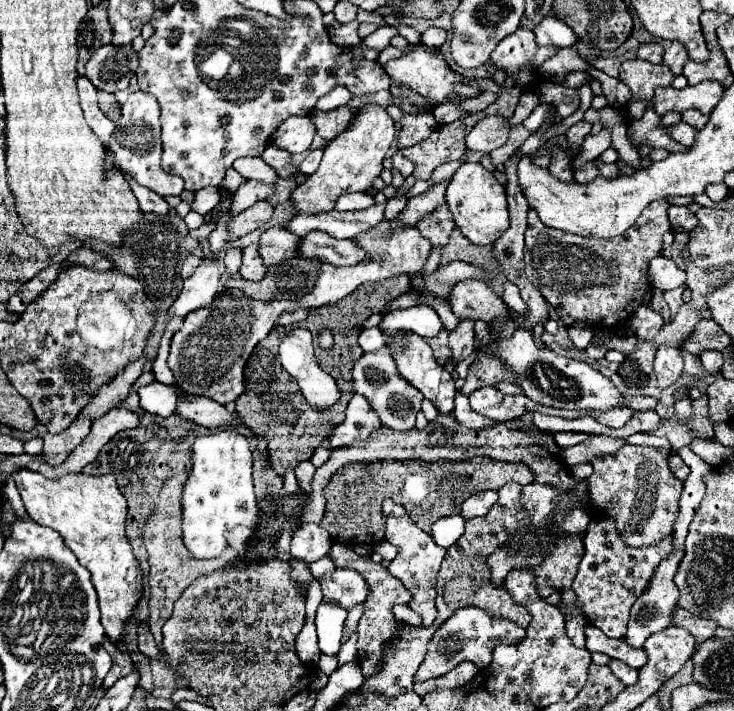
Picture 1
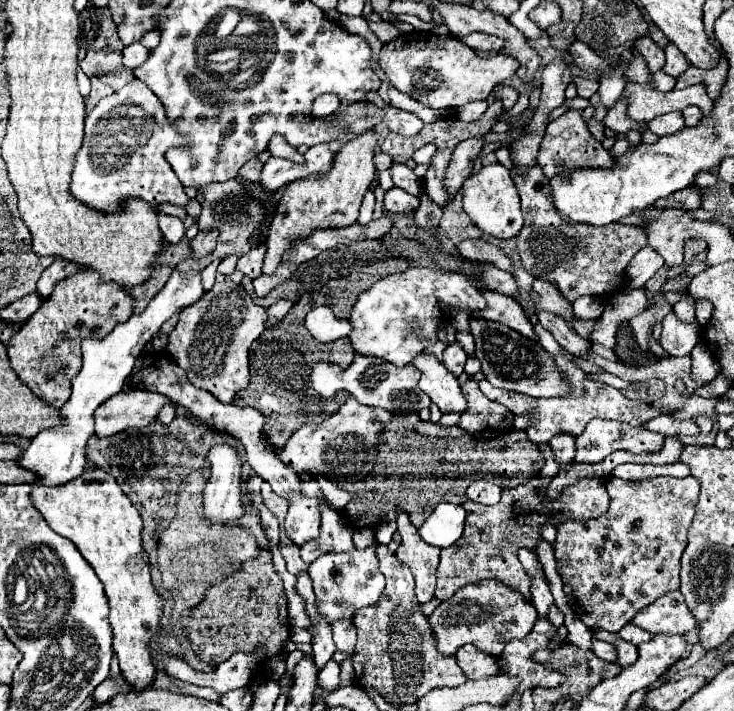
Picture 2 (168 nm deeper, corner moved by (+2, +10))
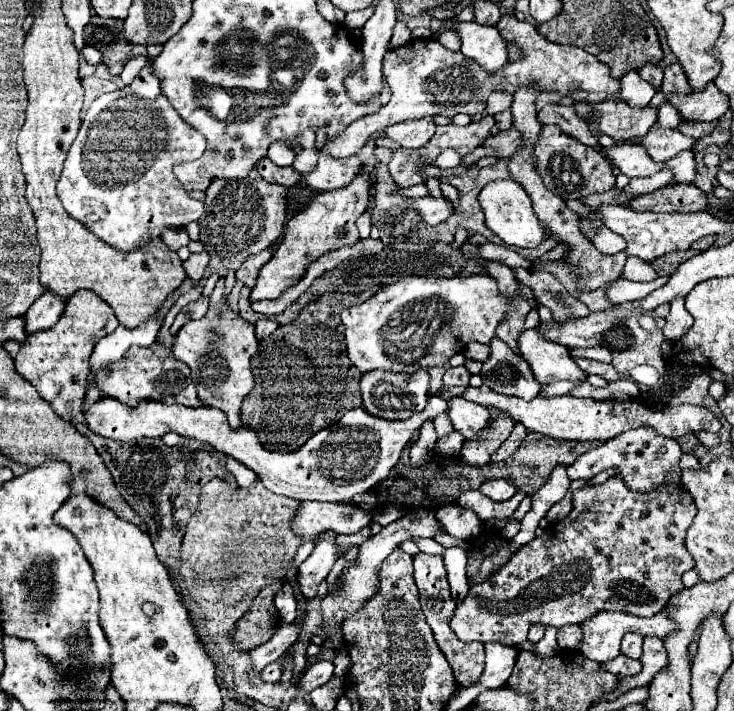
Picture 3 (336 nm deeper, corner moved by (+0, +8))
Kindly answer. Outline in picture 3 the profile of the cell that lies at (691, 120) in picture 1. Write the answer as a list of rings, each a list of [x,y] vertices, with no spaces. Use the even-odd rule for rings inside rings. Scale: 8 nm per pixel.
[[[682,121],[678,125],[678,129],[688,135],[688,137],[694,137],[694,139],[702,139],[706,135],[710,135],[714,131],[716,123],[688,123],[688,121]]]

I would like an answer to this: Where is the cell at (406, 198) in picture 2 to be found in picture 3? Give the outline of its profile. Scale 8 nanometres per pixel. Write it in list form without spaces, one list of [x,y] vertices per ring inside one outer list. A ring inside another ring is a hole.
[[[434,197],[408,199],[408,205],[412,209],[416,209],[424,217],[424,221],[430,223],[430,225],[438,225],[454,213],[454,205],[444,197],[438,197],[438,199],[434,199]]]

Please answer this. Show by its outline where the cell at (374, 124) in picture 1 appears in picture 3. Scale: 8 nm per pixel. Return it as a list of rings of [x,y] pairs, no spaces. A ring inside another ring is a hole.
[[[364,171],[344,189],[314,195],[310,205],[288,221],[286,233],[278,243],[274,257],[258,273],[256,285],[252,287],[250,293],[250,303],[262,299],[278,299],[282,291],[296,285],[302,279],[302,275],[306,275],[306,269],[312,261],[320,259],[322,255],[334,249],[352,247],[354,243],[358,243],[360,237],[356,229],[356,219],[366,211],[368,201],[370,201],[370,187],[368,187],[368,175]]]

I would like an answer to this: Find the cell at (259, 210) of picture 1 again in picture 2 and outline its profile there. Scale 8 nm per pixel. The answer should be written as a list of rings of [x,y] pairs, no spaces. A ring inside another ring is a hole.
[[[218,229],[198,231],[198,235],[192,239],[192,257],[202,257],[202,255],[214,251],[216,239],[218,239]]]

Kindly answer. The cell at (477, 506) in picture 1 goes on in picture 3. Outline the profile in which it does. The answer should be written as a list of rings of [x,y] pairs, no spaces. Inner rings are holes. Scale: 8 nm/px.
[[[494,479],[494,481],[484,483],[484,485],[480,487],[480,491],[482,491],[486,497],[494,499],[494,501],[508,501],[512,495],[516,495],[518,489],[516,489],[510,481],[506,481],[506,479]]]

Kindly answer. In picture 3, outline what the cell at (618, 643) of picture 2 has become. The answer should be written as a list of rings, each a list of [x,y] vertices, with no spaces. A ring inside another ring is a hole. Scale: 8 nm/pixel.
[[[618,655],[616,659],[602,663],[602,667],[604,667],[606,671],[614,673],[618,679],[632,677],[632,675],[638,675],[638,673],[642,671],[642,663],[640,663],[640,661],[634,661],[634,659],[628,659],[626,655]]]

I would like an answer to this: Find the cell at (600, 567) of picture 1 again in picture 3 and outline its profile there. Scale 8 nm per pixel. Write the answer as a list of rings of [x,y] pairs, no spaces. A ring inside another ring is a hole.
[[[610,477],[602,485],[582,487],[574,493],[574,509],[570,515],[558,521],[558,533],[554,527],[544,529],[544,533],[526,543],[514,559],[494,575],[494,579],[472,585],[464,603],[456,607],[450,627],[458,639],[468,643],[496,641],[516,647],[526,641],[532,623],[564,627],[570,623],[582,623],[606,609],[626,611],[638,617],[656,615],[670,595],[684,589],[682,575],[694,567],[694,559],[684,545],[694,515],[696,507],[694,501],[690,501],[690,493],[676,485],[664,485],[660,491],[648,495],[630,491],[616,477]]]

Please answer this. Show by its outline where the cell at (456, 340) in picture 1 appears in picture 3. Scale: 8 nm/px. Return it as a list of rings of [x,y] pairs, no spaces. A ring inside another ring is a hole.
[[[450,367],[446,373],[444,373],[444,379],[442,379],[442,389],[450,389],[450,387],[468,387],[468,381],[470,381],[470,373],[466,367]]]

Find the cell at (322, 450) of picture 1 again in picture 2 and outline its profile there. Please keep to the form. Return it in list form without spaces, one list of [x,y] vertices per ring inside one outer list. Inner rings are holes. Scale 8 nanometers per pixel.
[[[316,477],[316,483],[320,485],[324,497],[328,499],[328,503],[330,503],[334,509],[344,509],[344,505],[346,505],[348,499],[350,499],[350,495],[348,495],[346,491],[338,491],[338,489],[336,489],[328,479],[324,479],[324,477]]]

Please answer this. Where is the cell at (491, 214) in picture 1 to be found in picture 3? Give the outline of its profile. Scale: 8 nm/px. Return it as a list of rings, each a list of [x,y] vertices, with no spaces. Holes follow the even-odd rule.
[[[498,179],[488,183],[480,195],[478,195],[480,207],[486,215],[486,225],[506,243],[506,245],[514,245],[514,247],[526,247],[526,249],[534,249],[538,247],[548,235],[546,235],[546,227],[540,223],[540,219],[536,217],[534,209],[532,209],[532,201],[526,195],[526,191],[512,179]]]

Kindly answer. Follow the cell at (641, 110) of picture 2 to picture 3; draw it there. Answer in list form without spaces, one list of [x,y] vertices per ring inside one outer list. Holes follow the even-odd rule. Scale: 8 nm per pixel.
[[[504,15],[497,28],[506,43],[514,42],[518,47],[522,47],[522,55],[520,61],[510,61],[494,73],[478,67],[478,63],[466,59],[460,51],[450,51],[432,39],[414,39],[400,49],[388,51],[384,55],[384,77],[392,89],[390,101],[382,105],[380,111],[350,123],[346,131],[338,133],[334,139],[326,139],[320,151],[334,159],[346,159],[356,155],[372,133],[382,131],[394,123],[432,115],[454,117],[458,113],[484,113],[490,93],[514,93],[522,85],[536,85],[540,91],[558,91],[562,95],[572,97],[574,103],[600,103],[600,111],[590,111],[588,121],[594,121],[604,135],[610,135],[616,141],[644,137],[648,129],[654,125],[658,109],[652,109],[648,105],[642,109],[634,109],[626,103],[614,101],[614,97],[620,91],[620,81],[612,79],[608,65],[600,63],[594,55],[574,45],[550,43],[536,33],[534,25],[520,23],[514,15]]]

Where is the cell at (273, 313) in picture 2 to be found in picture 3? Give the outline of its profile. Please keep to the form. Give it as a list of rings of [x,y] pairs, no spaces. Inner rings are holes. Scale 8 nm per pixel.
[[[260,319],[254,327],[256,327],[256,339],[260,341],[260,339],[268,337],[270,333],[274,333],[276,327],[278,327],[278,323],[274,323],[272,319]]]

